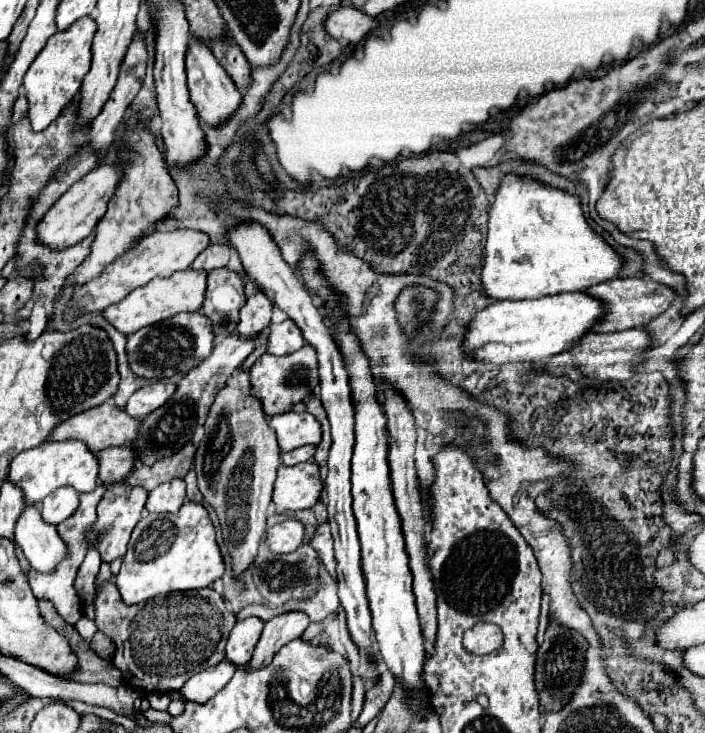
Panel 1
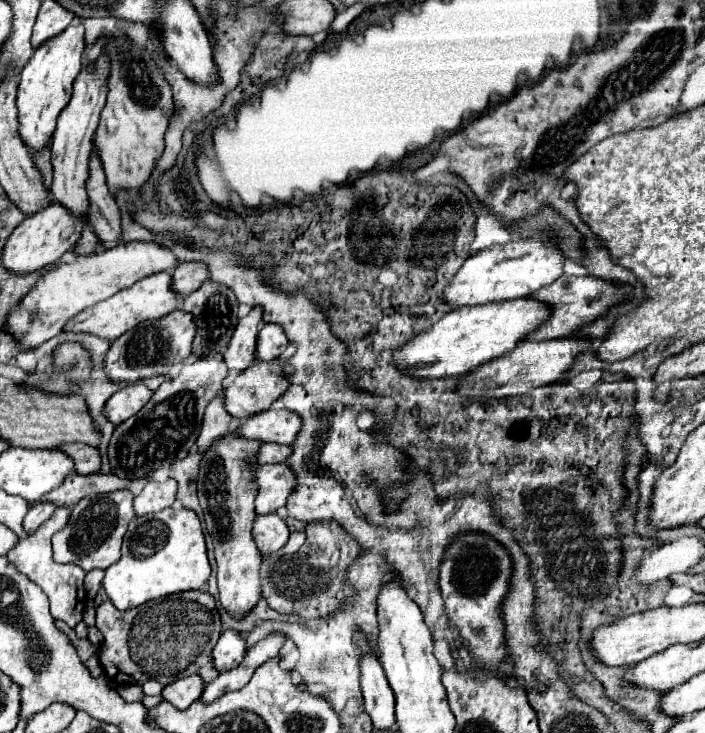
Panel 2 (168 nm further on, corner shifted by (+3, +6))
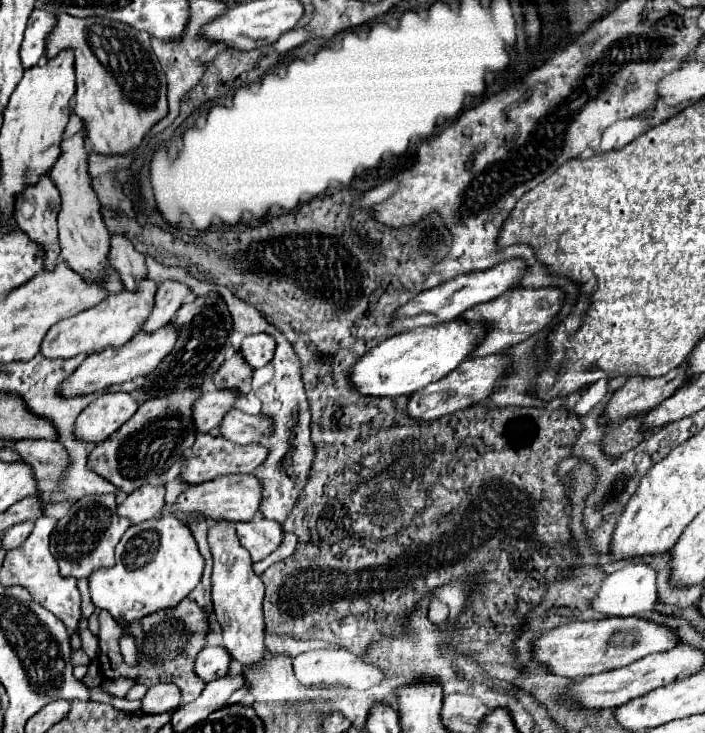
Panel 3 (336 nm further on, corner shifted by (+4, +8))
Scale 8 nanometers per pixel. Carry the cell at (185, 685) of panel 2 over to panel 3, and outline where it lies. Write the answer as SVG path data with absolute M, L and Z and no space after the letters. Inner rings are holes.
M155 684L149 688L149 692L143 698L141 710L147 714L161 714L167 712L181 702L181 690L175 684Z

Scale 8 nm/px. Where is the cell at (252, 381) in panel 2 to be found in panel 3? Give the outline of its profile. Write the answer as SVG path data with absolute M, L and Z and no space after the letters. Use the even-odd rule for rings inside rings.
M207 380L201 387L202 393L199 402L195 402L195 428L199 432L211 432L213 428L219 428L223 416L235 406L235 400L239 394L235 390L220 390L213 384L213 380Z

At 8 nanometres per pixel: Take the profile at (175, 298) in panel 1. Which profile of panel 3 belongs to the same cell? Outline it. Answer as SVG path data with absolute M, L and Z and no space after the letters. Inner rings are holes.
M143 278L135 292L125 288L119 294L107 296L103 302L99 302L89 310L83 310L71 318L57 322L47 332L41 344L41 354L47 358L71 358L81 352L91 354L91 352L101 352L107 346L113 346L113 348L123 346L133 338L133 334L137 334L143 328L147 316L153 310L155 294L157 294L157 282L151 278Z

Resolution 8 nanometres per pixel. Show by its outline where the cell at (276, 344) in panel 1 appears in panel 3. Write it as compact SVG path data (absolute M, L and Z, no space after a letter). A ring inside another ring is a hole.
M269 334L247 336L241 344L241 352L243 352L243 358L249 362L249 366L253 366L253 370L261 368L273 360L275 340Z

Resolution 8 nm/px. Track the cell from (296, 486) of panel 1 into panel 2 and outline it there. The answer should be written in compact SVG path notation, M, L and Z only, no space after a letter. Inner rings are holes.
M266 464L256 470L256 514L272 514L282 508L296 484L294 472L286 464Z

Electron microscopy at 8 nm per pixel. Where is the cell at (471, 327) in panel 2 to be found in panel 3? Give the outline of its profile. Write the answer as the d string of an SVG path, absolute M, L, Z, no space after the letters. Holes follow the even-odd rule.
M459 316L453 322L443 322L395 334L385 342L381 342L379 346L371 348L351 368L351 382L365 396L413 394L423 386L441 380L451 370L455 370L465 358L471 356L475 346L483 342L487 332L489 328L483 322L469 322Z

